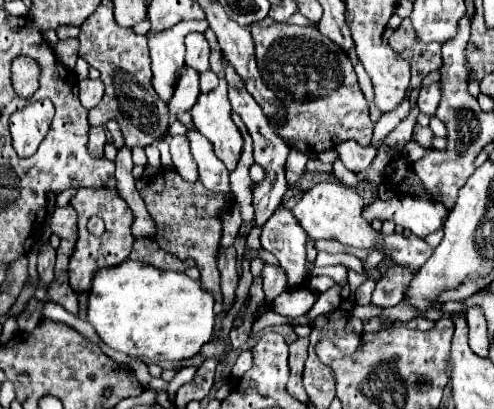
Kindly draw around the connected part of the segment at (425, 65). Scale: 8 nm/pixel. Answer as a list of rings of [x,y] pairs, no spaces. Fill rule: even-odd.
[[[404,19],[402,25],[392,33],[390,47],[410,63],[412,69],[412,87],[418,87],[420,81],[434,69],[440,69],[442,55],[440,55],[440,43],[428,43],[422,45],[416,41],[414,27],[410,19]]]

